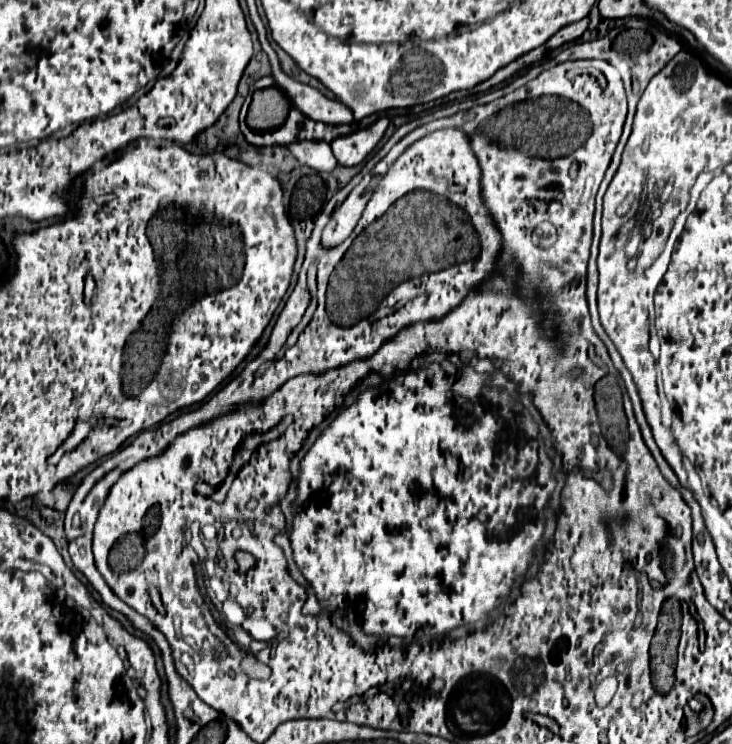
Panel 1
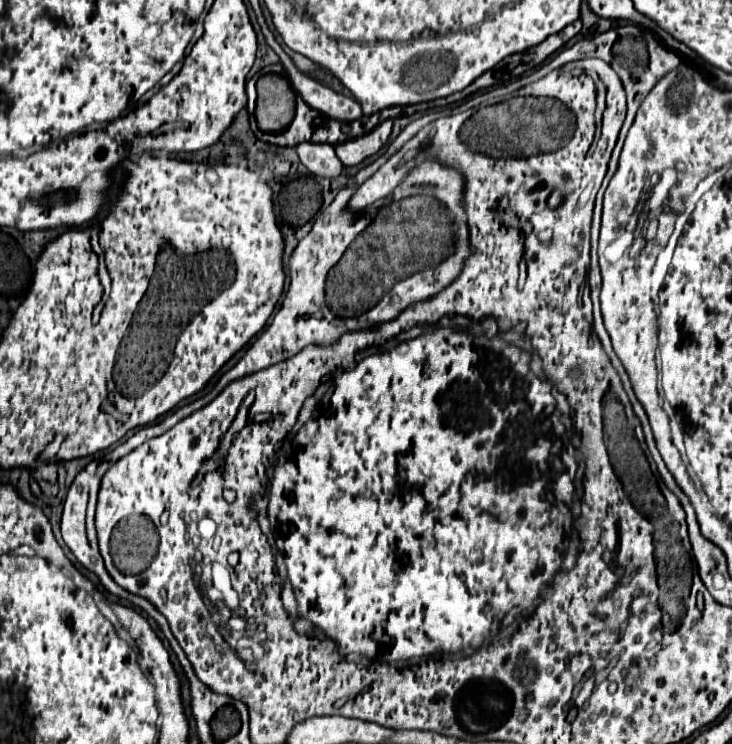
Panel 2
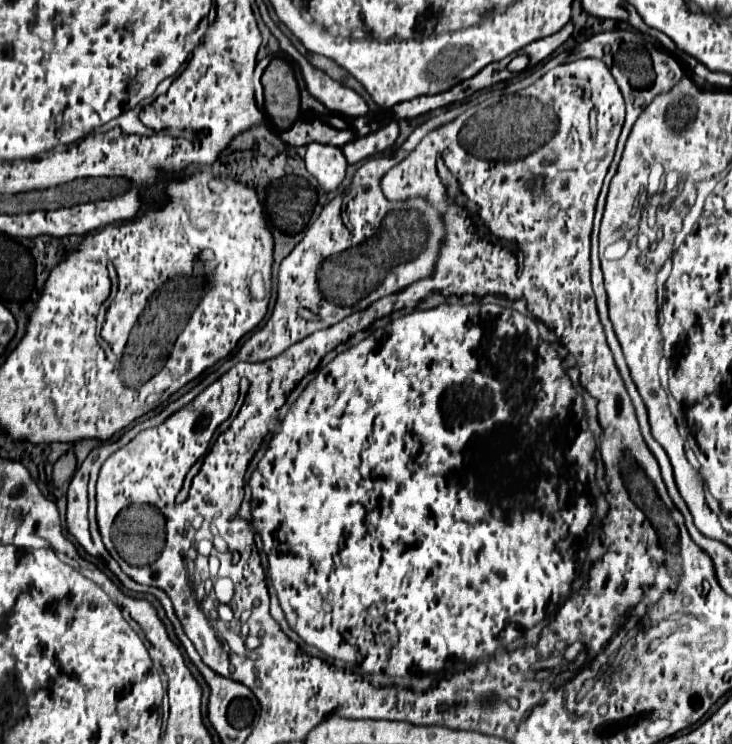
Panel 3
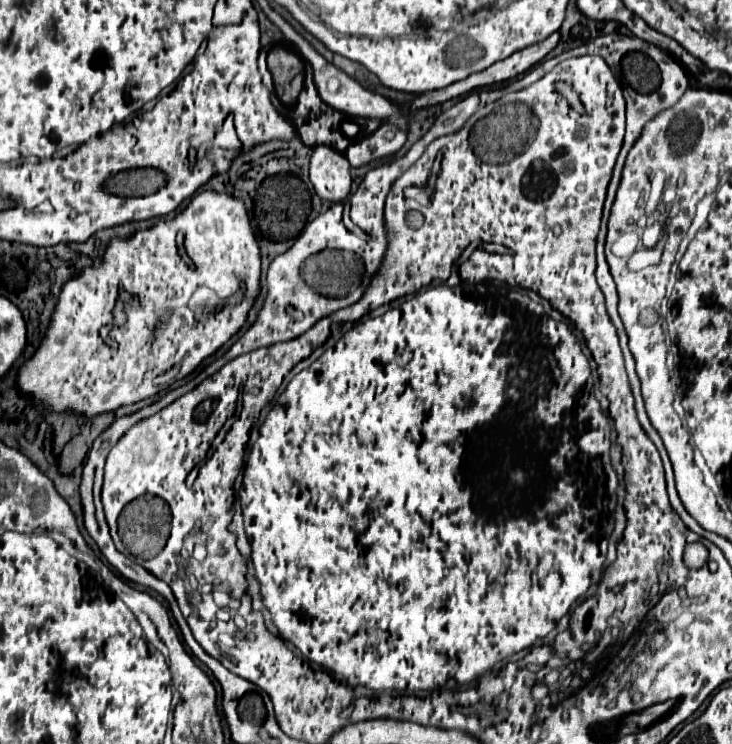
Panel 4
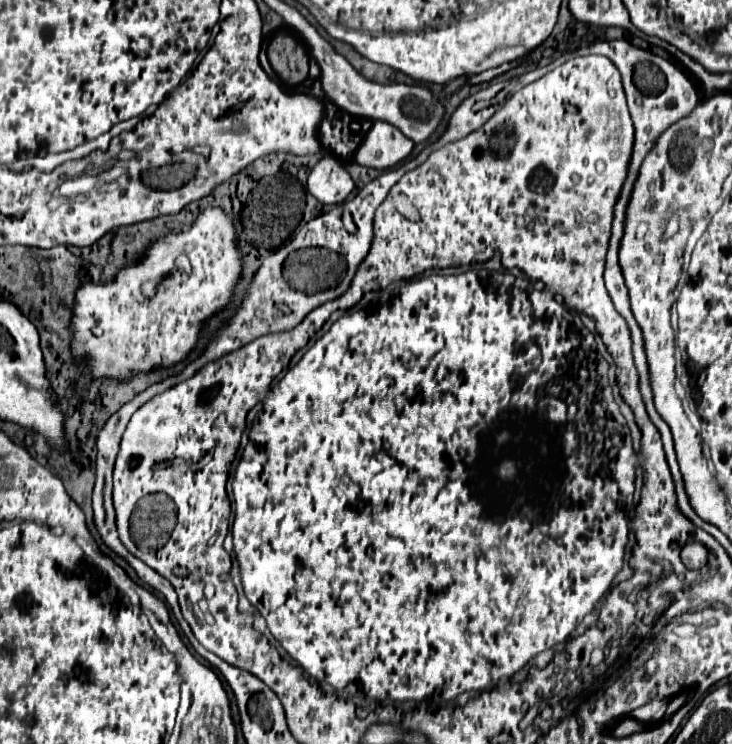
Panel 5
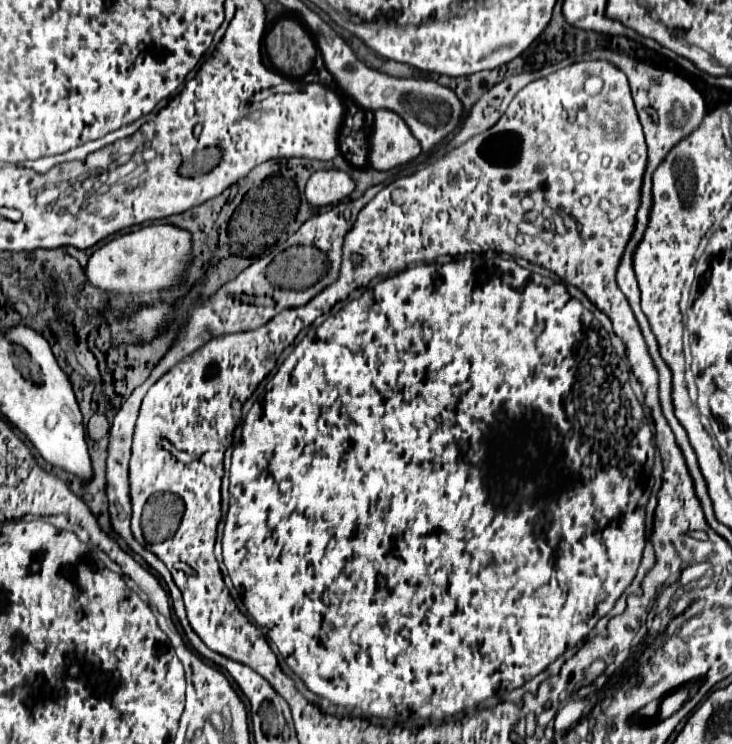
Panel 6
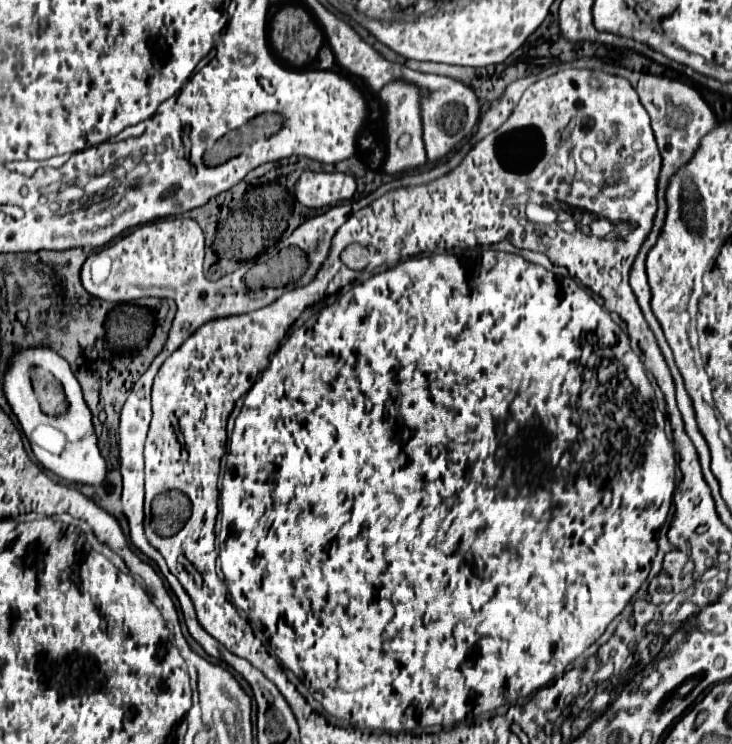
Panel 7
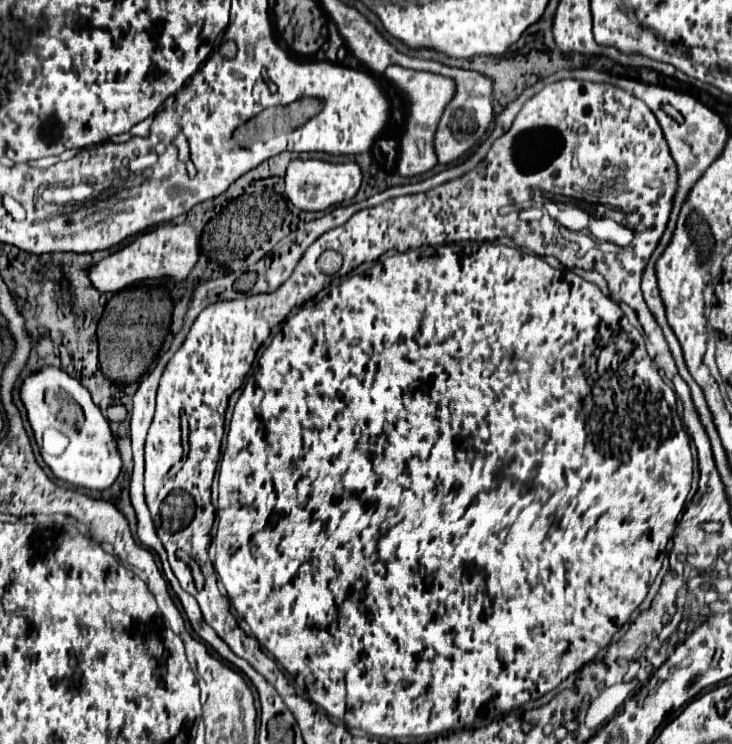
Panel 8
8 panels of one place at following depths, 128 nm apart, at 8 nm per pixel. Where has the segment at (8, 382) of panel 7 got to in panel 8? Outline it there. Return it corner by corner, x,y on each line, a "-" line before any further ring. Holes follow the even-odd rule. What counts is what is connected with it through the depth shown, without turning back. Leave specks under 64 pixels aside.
50,368
46,374
44,374
44,370
40,370
38,374
26,378
26,382
22,384
20,396
28,410
28,420
34,428
34,436
40,446
40,454
58,480
64,480
72,486
80,486
80,488
88,488
88,490
100,490
100,492
110,488
116,482
116,478
122,472
118,440
112,434
110,424
102,416
100,408
92,402
90,392
78,380
74,380
60,368
-
46,388
62,388
82,406
84,422
78,430
56,420
56,416
50,412
50,406
46,402

